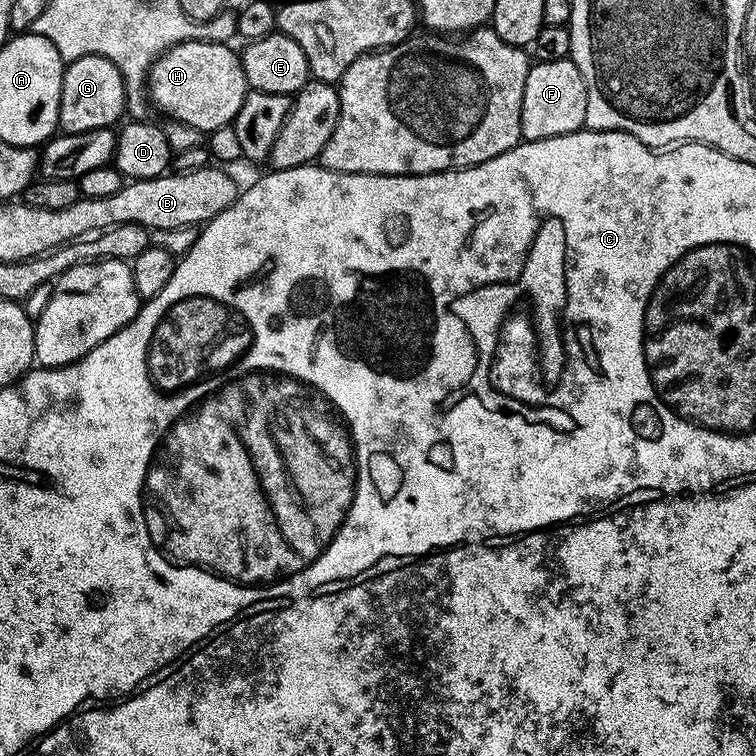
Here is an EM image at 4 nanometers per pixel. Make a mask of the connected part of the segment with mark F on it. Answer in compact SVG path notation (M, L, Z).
M570 58L564 60L544 60L541 64L533 63L529 67L526 74L526 90L522 90L522 110L520 111L520 135L525 141L545 140L546 138L554 138L555 136L569 136L571 132L579 132L585 127L584 119L586 118L586 110L588 109L588 87L582 78L582 74L578 70L578 66Z

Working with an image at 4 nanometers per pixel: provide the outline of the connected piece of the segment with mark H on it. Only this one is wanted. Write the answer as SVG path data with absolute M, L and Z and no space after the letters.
M187 40L166 49L150 69L153 102L166 115L197 128L201 134L232 124L250 89L237 49L228 47L232 46Z

